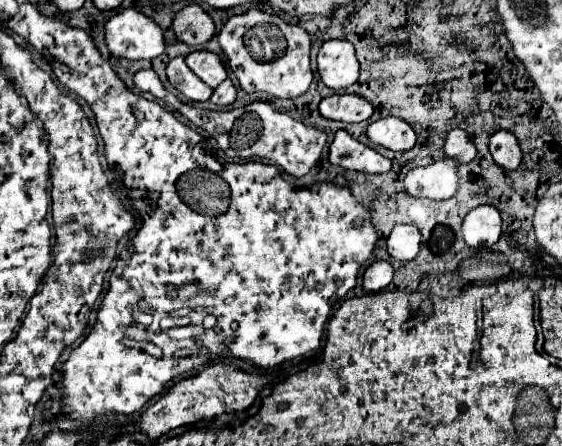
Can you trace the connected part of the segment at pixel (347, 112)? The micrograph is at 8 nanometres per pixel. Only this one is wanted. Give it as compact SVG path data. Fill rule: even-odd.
M352 93L352 95L330 95L320 101L320 113L326 119L334 121L346 121L346 123L356 123L356 121L366 121L372 117L374 107L370 101L364 97Z

